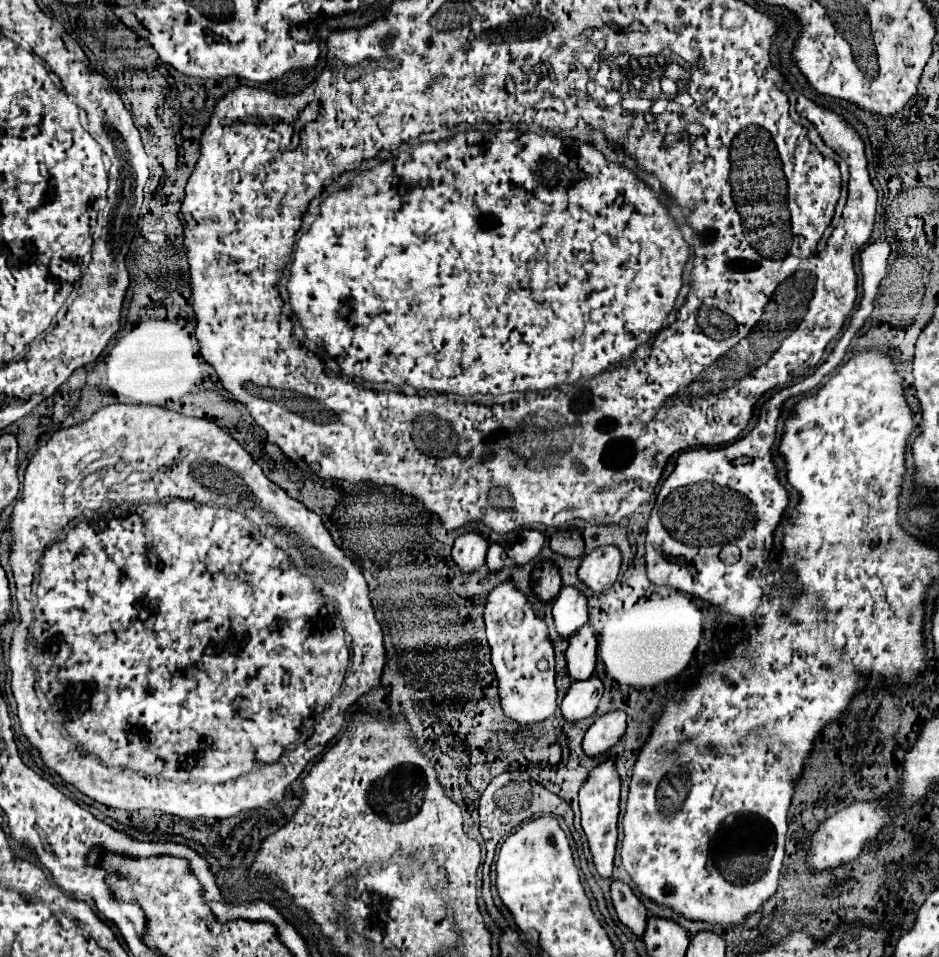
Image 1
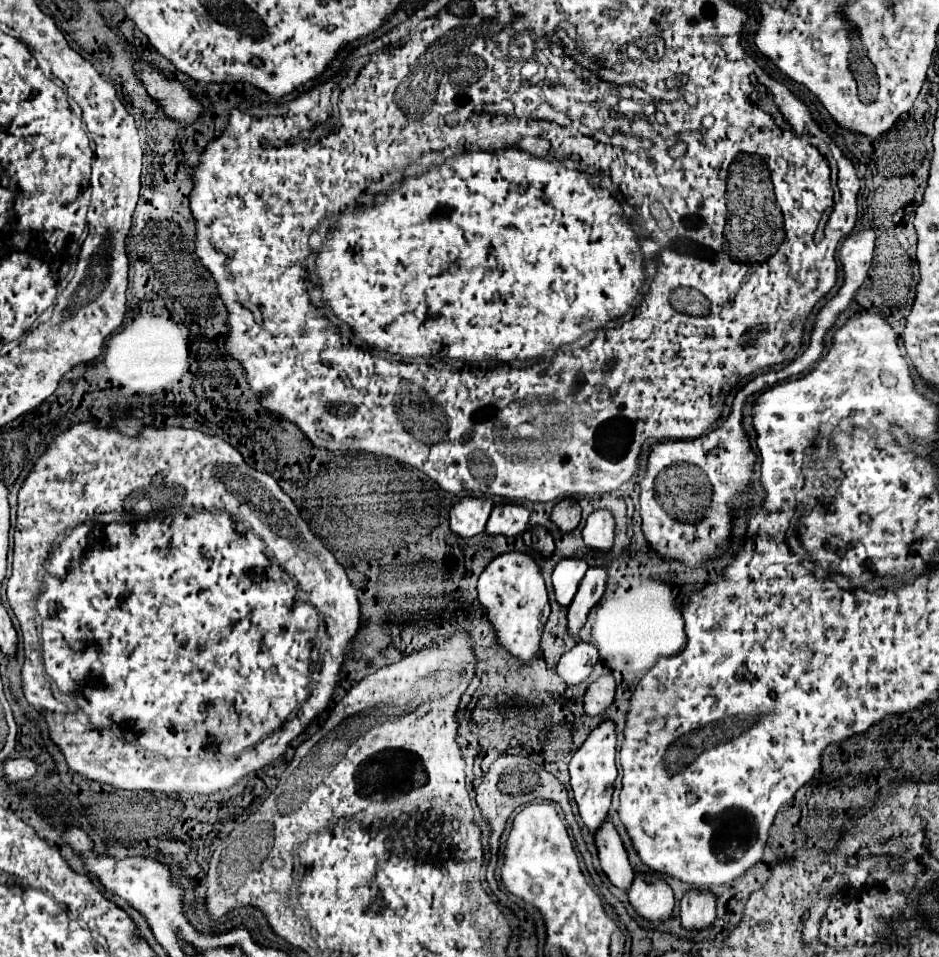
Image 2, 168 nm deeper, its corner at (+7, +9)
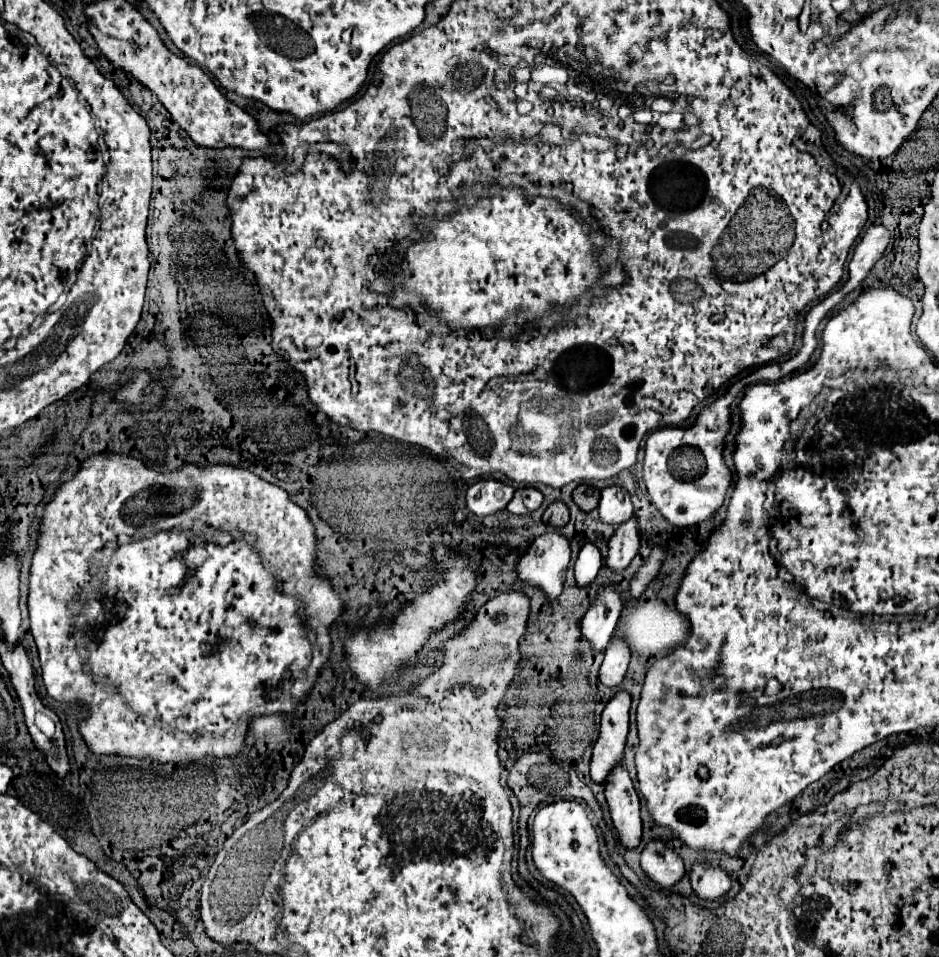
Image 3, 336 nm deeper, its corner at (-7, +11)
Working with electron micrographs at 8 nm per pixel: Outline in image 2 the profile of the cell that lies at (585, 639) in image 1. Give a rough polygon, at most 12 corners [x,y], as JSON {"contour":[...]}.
{"contour":[[589,566],[569,604],[569,634],[579,634],[605,592],[607,566]]}

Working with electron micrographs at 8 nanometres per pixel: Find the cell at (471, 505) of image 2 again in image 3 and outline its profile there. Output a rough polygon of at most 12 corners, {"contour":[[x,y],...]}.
{"contour":[[493,478],[467,490],[467,508],[489,516],[513,498],[513,488]]}

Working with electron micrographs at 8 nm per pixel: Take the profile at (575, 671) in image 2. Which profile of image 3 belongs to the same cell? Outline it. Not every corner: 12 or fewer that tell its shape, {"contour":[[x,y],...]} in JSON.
{"contour":[[605,588],[583,616],[581,634],[595,652],[611,644],[621,606]]}

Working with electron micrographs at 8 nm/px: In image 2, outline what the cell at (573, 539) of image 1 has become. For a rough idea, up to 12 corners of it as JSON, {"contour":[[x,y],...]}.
{"contour":[[575,498],[555,504],[551,520],[561,532],[571,532],[581,522],[581,506]]}

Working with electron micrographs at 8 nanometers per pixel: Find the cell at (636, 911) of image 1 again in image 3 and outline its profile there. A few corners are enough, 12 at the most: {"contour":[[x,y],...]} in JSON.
{"contour":[[615,768],[605,798],[619,842],[641,842],[639,796],[625,768]]}

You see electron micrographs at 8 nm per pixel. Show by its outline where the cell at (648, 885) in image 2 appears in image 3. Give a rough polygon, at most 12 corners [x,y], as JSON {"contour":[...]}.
{"contour":[[659,840],[641,852],[641,868],[663,888],[685,876],[683,860]]}

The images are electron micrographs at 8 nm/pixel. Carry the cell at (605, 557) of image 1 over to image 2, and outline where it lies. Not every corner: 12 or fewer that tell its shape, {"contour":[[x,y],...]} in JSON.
{"contour":[[599,508],[589,514],[583,540],[607,552],[613,546],[613,514]]}

